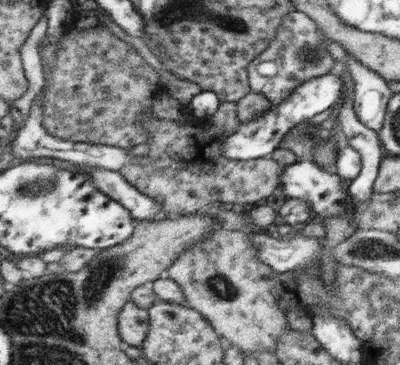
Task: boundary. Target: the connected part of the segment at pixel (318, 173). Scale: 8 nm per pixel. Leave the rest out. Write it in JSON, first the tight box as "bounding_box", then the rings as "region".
{"bounding_box":[281,162,346,219],"region":[[[296,162],[286,166],[281,177],[283,193],[290,199],[301,199],[322,219],[346,212],[346,191],[343,179],[314,162]]]}

